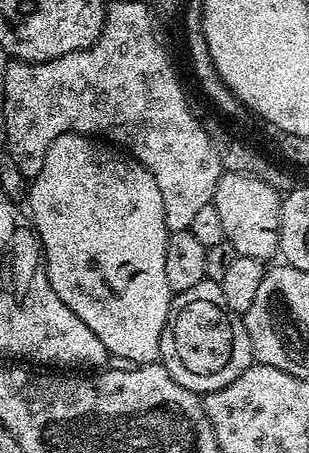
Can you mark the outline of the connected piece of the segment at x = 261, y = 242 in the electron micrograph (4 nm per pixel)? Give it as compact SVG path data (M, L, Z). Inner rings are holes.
M223 172L214 188L213 202L220 211L220 223L224 223L226 240L236 247L244 257L255 257L265 262L279 252L278 225L282 222L282 197L279 190L273 189L255 177Z

